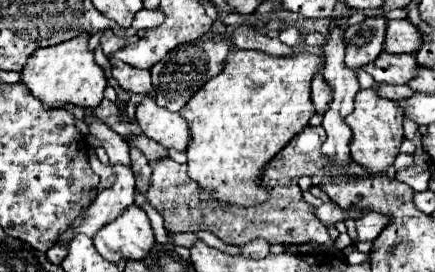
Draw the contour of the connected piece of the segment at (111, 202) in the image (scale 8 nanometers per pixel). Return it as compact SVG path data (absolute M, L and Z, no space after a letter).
M111 164L115 172L115 182L111 188L101 190L95 202L87 208L87 214L73 222L73 228L77 234L95 236L95 232L117 218L127 206L133 204L135 198L135 178L129 166L125 164Z

